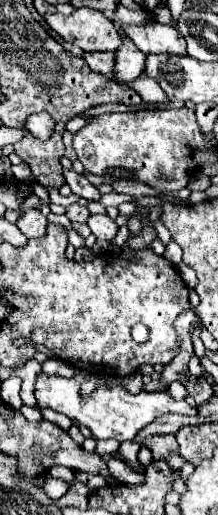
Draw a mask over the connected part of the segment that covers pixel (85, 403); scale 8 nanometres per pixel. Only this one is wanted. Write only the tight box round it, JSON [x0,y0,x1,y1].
[35,372,198,442]

